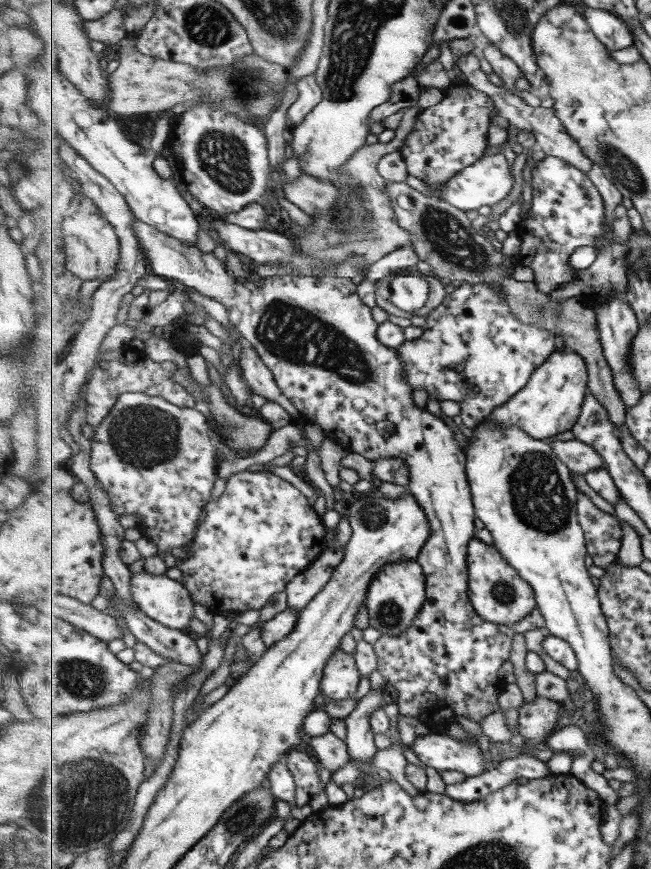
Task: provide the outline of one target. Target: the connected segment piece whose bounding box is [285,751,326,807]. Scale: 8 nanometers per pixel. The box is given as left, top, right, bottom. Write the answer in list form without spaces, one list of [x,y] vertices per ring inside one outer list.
[[[291,751],[286,757],[287,767],[296,782],[295,802],[297,807],[305,806],[320,792],[326,792],[321,785],[321,774],[314,759],[305,752]]]

